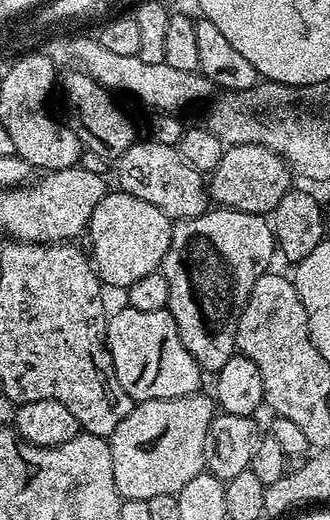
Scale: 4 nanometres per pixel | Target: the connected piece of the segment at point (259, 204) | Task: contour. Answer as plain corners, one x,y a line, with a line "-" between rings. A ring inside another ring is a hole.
246,143
245,145
237,145
236,147
228,146
224,150
221,161
217,165
217,169
211,172
209,176
209,195
212,200
215,199
220,208
230,209
233,211
244,211
245,213
253,213
254,215
267,215
277,205
277,201
281,201
281,197
285,197
287,191
292,190
293,172
288,167
285,160
277,153
273,153
269,149
265,149
261,145
253,145

